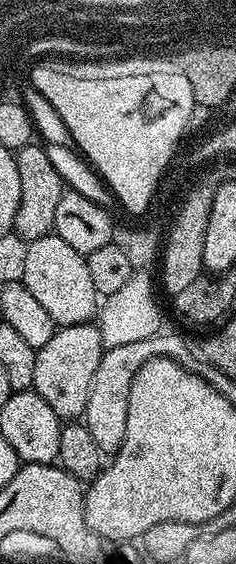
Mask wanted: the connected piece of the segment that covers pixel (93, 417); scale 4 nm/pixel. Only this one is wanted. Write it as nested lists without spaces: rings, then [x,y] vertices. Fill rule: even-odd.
[[[159,331],[150,338],[142,338],[142,342],[130,342],[127,346],[109,348],[98,362],[98,370],[94,370],[94,378],[90,382],[90,398],[86,402],[82,420],[88,425],[90,434],[94,434],[94,442],[98,442],[101,453],[114,454],[122,446],[122,438],[126,434],[130,382],[134,382],[134,374],[138,374],[138,370],[142,370],[146,362],[159,356],[168,356],[184,367],[188,360],[192,360],[191,346],[183,335],[164,335],[163,331]]]

